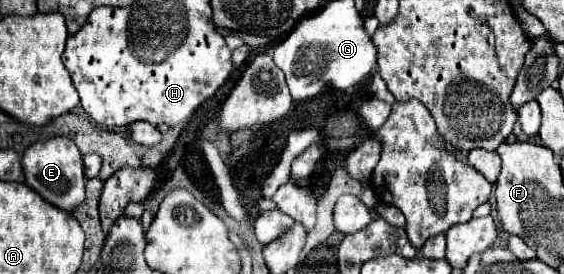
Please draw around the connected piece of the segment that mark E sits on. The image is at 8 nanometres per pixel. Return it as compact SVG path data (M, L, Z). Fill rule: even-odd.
M50 138L46 142L32 144L22 156L22 168L26 174L26 184L34 188L34 192L38 192L52 206L72 214L78 206L84 204L86 200L84 164L82 164L82 154L78 152L72 140Z

